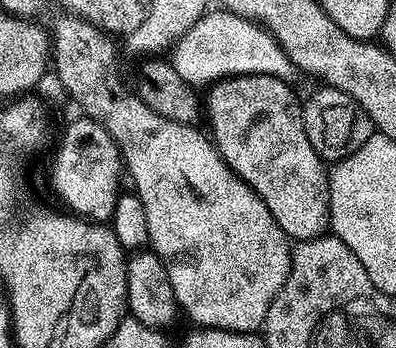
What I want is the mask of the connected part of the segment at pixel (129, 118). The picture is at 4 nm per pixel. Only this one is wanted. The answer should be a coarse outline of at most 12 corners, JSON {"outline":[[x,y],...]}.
{"outline":[[108,32],[53,71],[119,146],[178,310],[258,332],[291,272],[269,205],[198,126],[127,92]]}

